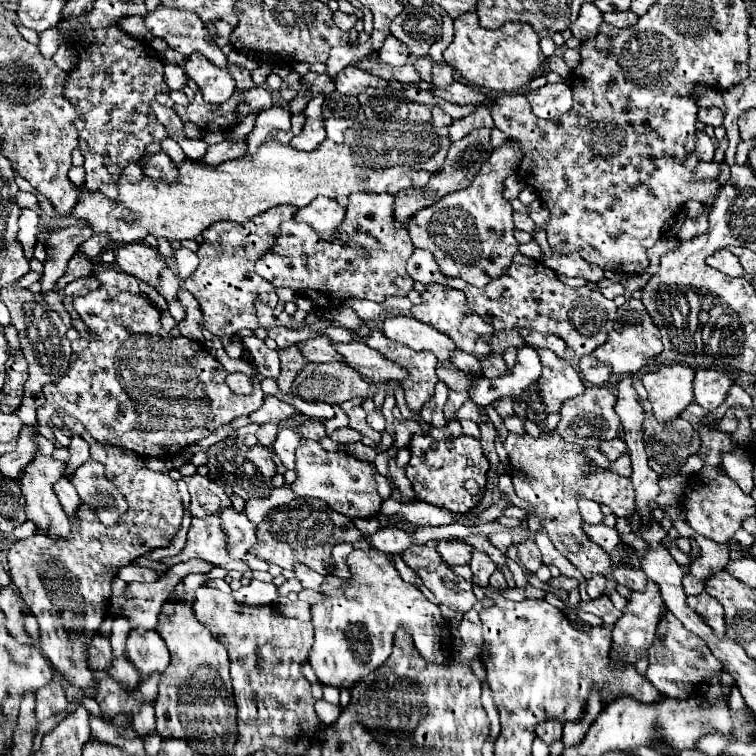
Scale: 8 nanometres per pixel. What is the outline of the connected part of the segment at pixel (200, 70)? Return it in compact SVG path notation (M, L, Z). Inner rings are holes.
M199 52L187 58L185 72L191 80L195 80L205 102L209 104L223 104L235 92L235 80L231 78L229 70L209 64L209 60Z

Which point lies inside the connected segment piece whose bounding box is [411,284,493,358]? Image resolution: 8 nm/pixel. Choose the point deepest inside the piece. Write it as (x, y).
(445, 308)

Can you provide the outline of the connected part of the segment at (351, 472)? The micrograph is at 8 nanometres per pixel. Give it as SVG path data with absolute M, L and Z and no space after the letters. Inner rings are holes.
M301 440L297 446L295 462L297 480L291 484L295 496L301 498L319 498L329 504L335 512L345 514L347 518L373 518L381 510L381 498L377 494L377 482L373 478L375 466L371 462L357 460L345 452L323 450L315 440Z

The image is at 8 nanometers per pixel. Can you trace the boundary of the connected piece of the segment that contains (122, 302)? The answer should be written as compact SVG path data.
M97 264L95 278L101 280L99 290L91 290L87 296L75 298L73 306L81 314L81 320L87 328L97 336L89 342L87 350L79 354L71 354L69 372L53 384L45 384L45 404L39 408L39 432L53 442L53 432L47 426L47 420L57 414L69 414L77 418L99 444L119 446L125 450L133 450L139 456L153 458L171 458L179 454L185 446L195 444L197 440L209 436L223 424L229 424L237 416L249 416L263 404L263 392L259 382L265 378L277 380L279 376L279 354L269 350L263 340L257 336L245 338L245 348L249 350L249 362L255 368L255 376L251 376L253 392L249 396L235 394L227 384L227 370L221 362L211 356L203 344L193 342L185 336L171 336L161 326L159 310L149 302L149 298L139 290L139 280L131 274L121 274L109 268L107 264Z

